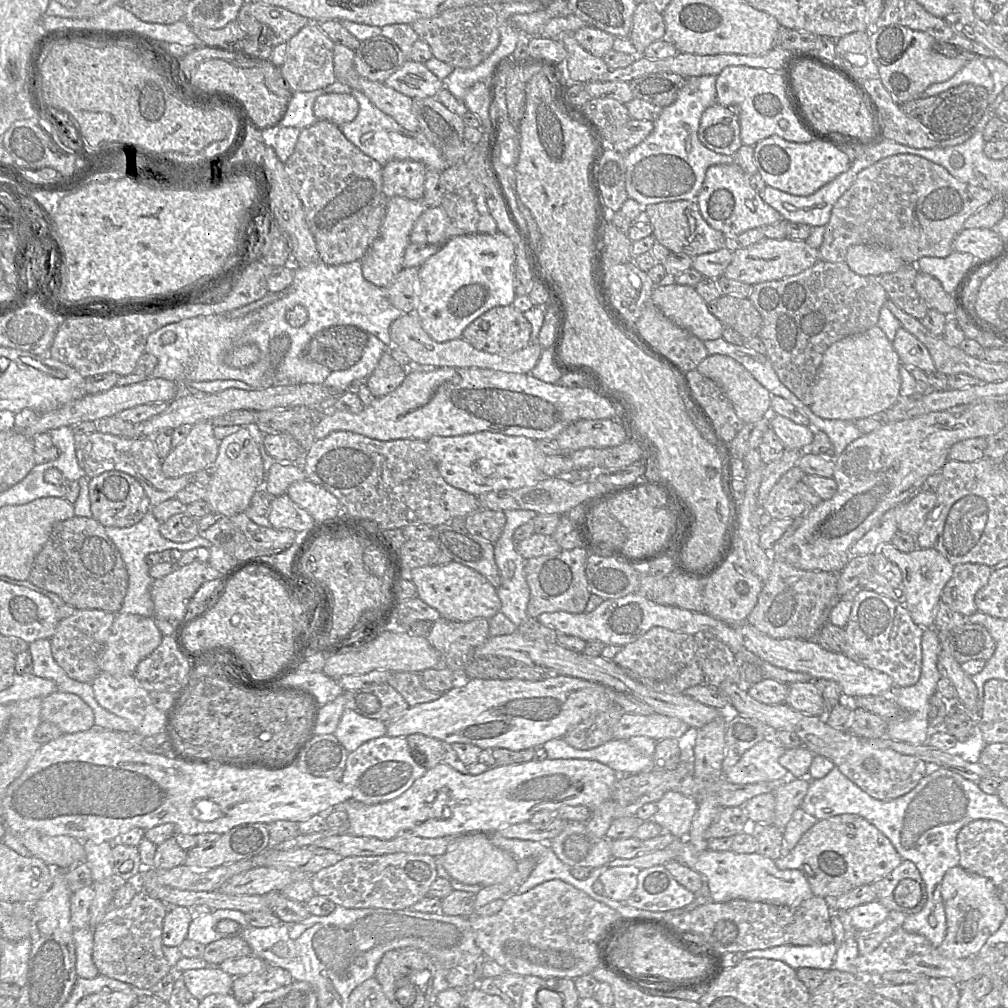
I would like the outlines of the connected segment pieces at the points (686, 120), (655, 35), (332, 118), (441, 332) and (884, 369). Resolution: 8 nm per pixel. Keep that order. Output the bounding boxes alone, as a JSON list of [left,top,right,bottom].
[[625,75,736,208],[629,2,666,56],[313,94,358,125],[414,234,514,342],[810,325,900,421]]

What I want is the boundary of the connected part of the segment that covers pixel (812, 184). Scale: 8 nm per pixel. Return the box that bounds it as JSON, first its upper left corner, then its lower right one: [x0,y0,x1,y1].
[754,135,851,196]

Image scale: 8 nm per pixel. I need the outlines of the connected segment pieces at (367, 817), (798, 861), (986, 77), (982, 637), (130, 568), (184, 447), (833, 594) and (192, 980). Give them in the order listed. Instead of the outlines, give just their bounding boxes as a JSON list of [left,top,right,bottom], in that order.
[[330,759,619,840],[774,814,902,904],[920,57,994,98],[938,624,995,664],[105,510,213,617],[162,421,219,478],[746,557,841,640],[180,966,234,1001]]

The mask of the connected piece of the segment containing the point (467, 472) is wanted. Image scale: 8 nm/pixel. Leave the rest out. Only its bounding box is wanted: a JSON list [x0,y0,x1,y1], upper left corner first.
[426,431,546,496]

